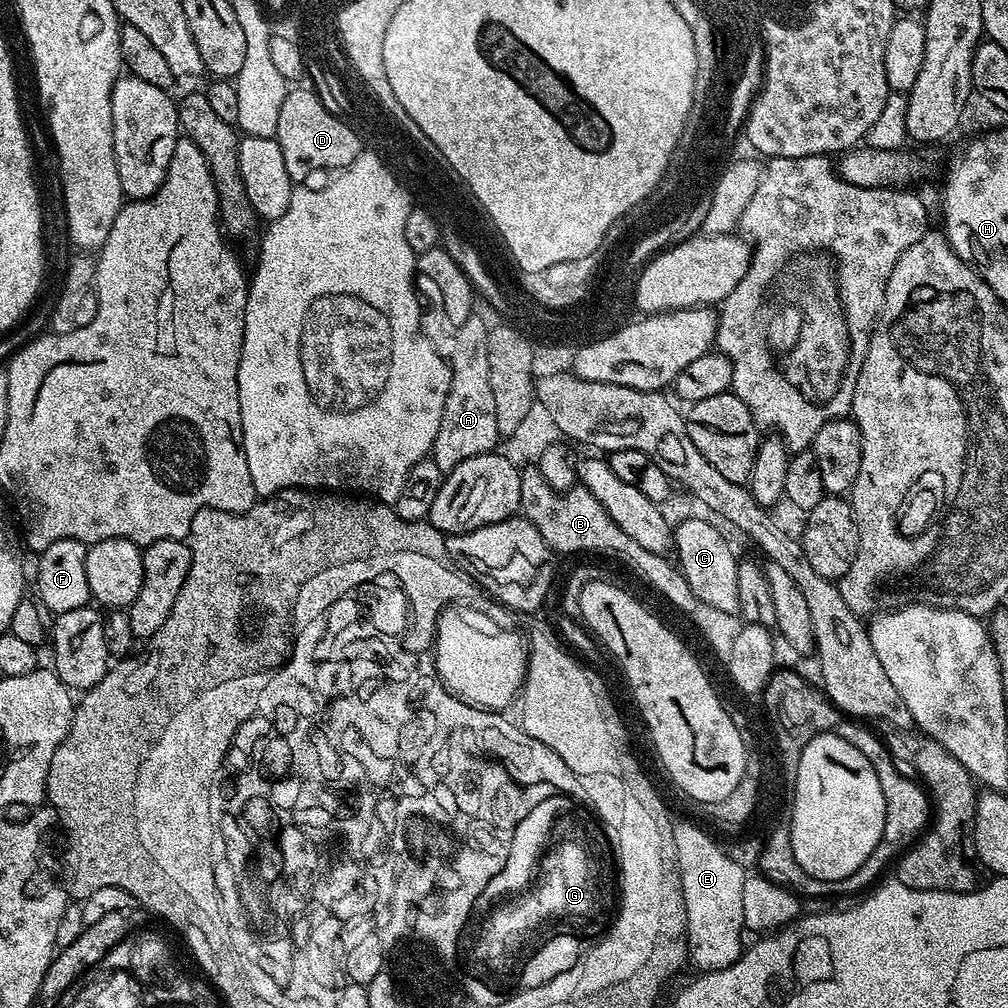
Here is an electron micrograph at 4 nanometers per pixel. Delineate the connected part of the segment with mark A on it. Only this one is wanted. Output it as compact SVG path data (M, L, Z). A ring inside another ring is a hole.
M480 314L466 318L456 329L456 337L452 340L452 377L450 390L446 394L446 406L442 410L442 422L438 426L438 434L432 443L430 458L446 474L458 466L458 462L466 462L466 458L474 458L478 454L486 454L497 447L496 440L501 439L498 430L498 418L494 418L494 394L490 391L490 366L486 346L488 345L489 325L484 324Z

